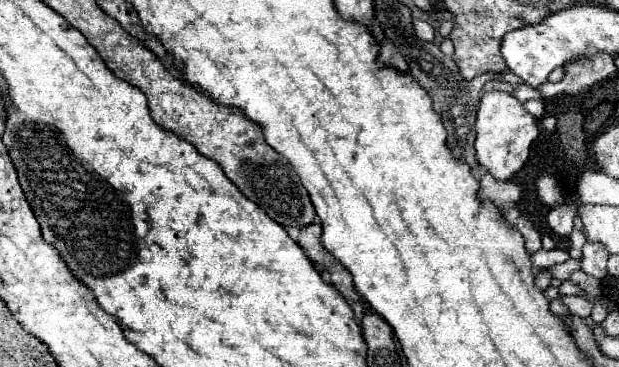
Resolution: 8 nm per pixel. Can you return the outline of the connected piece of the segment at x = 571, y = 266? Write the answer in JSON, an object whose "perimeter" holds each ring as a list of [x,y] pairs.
{"perimeter":[[[569,259],[569,261],[565,261],[565,263],[557,264],[549,268],[549,273],[551,273],[553,278],[559,279],[559,281],[565,281],[565,279],[569,279],[569,275],[571,275],[575,269],[579,269],[579,267],[581,267],[579,261]]]}

